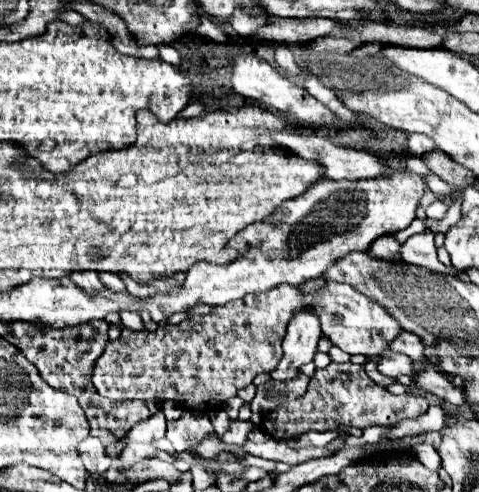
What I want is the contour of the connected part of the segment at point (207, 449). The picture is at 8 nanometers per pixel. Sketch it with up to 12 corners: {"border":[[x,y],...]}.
{"border":[[215,434],[205,436],[193,452],[203,458],[217,458],[221,440]]}

